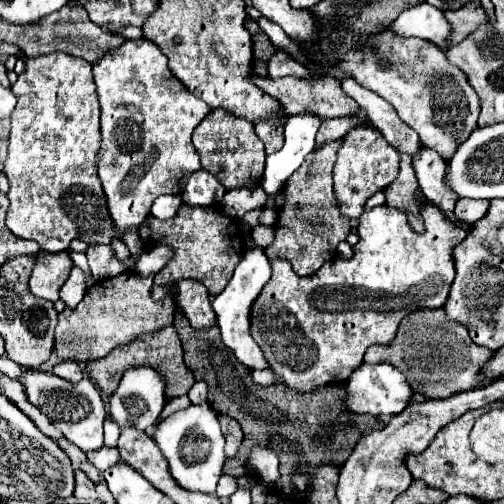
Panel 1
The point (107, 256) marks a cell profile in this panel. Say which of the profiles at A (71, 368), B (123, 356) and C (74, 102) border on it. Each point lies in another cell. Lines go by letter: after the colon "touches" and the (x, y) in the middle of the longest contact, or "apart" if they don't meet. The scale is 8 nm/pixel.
A: apart
B: apart
C: touches (99, 243)

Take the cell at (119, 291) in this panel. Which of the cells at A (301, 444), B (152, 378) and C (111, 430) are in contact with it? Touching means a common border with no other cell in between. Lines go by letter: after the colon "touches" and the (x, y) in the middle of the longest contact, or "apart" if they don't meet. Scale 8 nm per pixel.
A: touches (173, 316)
B: apart
C: apart

